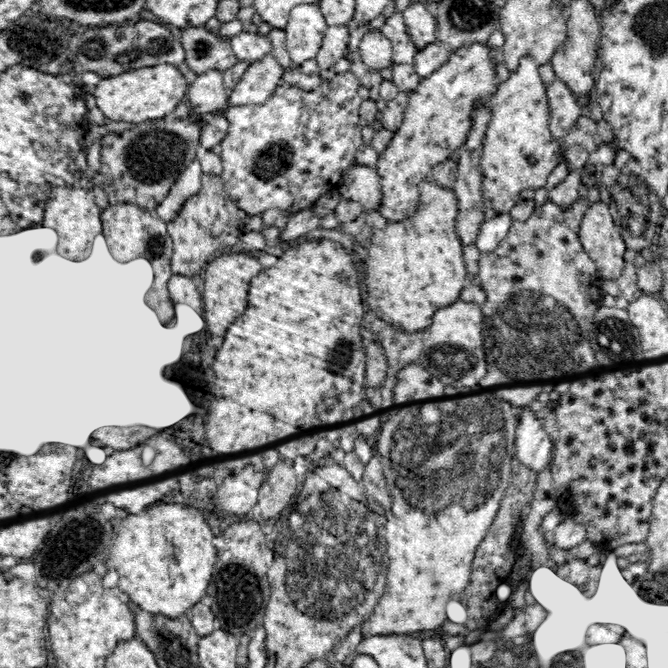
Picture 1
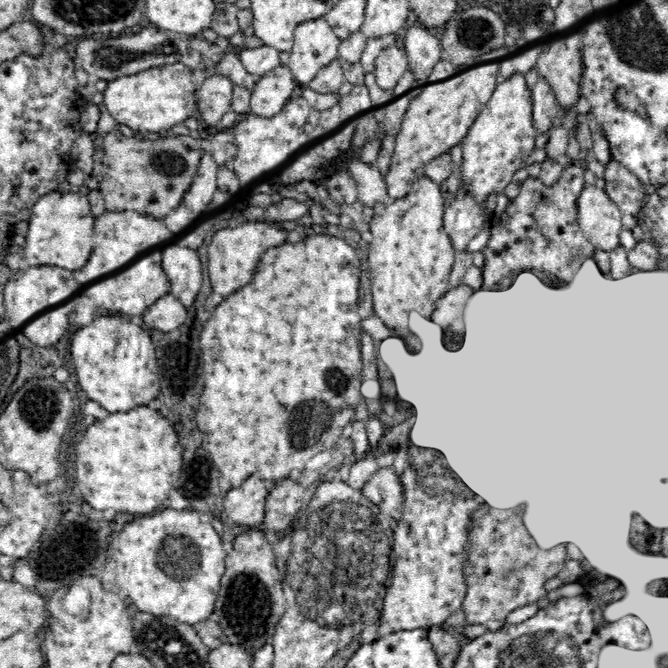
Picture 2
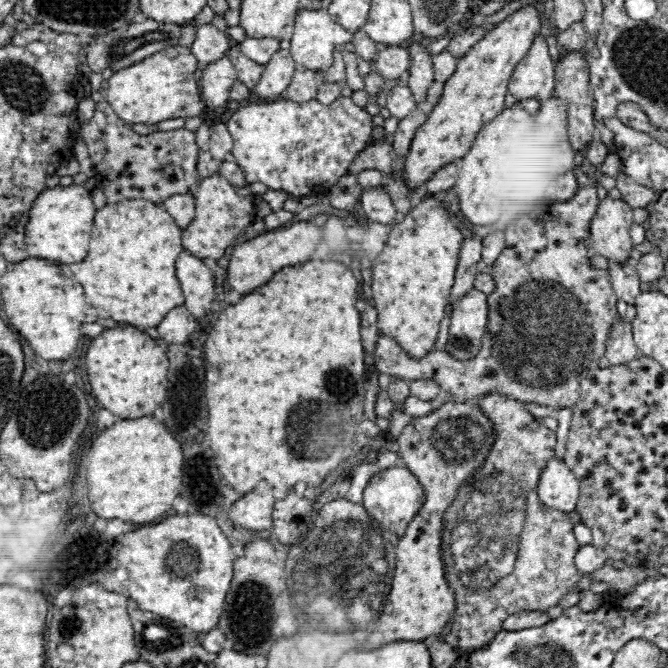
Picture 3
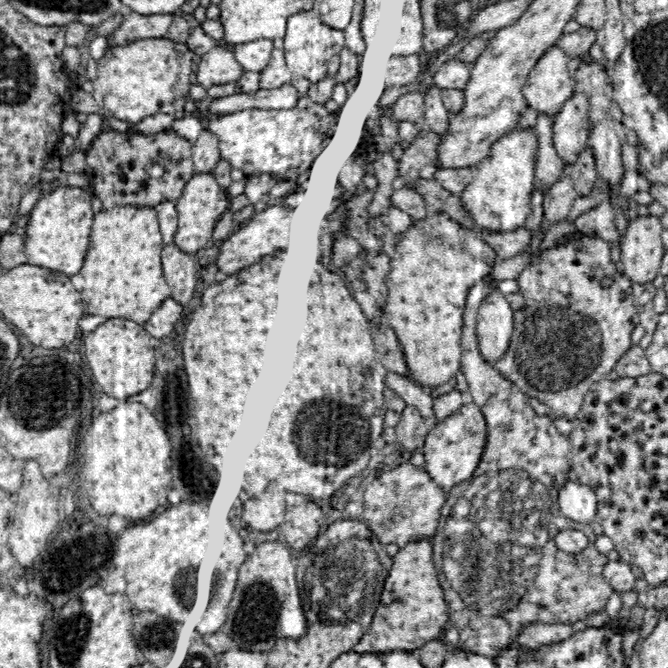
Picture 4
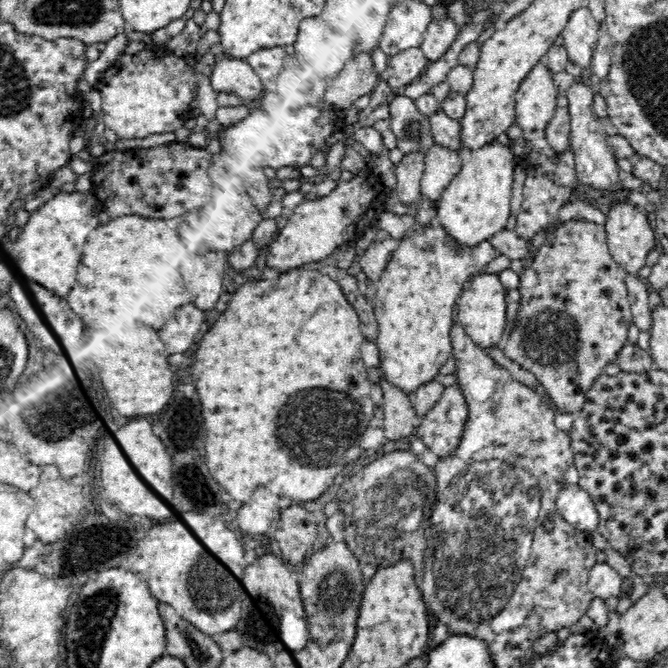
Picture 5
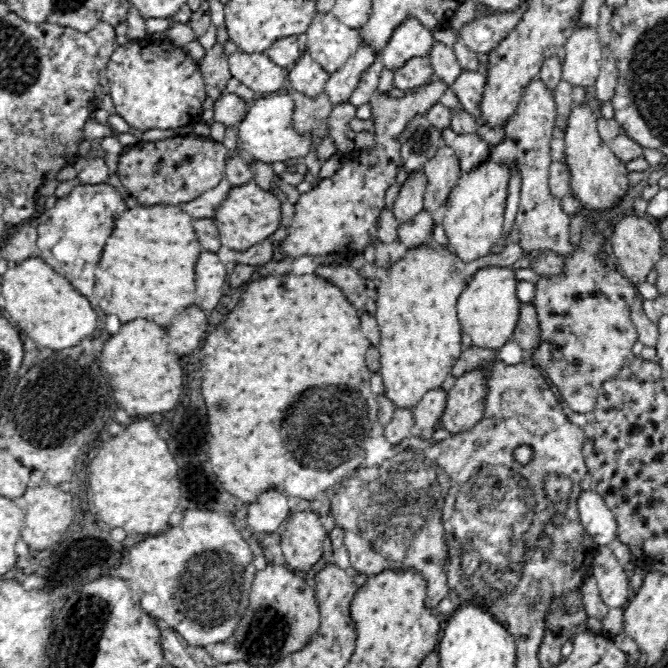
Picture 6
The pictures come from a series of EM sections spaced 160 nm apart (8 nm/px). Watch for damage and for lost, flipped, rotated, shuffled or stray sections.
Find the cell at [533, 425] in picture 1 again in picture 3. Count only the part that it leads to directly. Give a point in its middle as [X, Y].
[558, 488]

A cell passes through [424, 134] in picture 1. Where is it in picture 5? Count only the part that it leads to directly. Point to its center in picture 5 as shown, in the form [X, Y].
[508, 57]

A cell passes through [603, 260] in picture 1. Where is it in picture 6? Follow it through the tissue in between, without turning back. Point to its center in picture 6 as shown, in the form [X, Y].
[637, 243]

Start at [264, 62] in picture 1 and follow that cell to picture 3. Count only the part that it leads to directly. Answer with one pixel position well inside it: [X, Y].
[277, 74]

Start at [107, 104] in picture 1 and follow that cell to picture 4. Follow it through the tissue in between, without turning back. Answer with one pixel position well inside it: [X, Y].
[152, 76]

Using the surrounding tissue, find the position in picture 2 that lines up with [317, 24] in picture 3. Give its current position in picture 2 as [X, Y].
[322, 33]

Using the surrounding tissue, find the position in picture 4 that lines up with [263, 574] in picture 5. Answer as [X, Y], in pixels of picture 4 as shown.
[269, 569]

